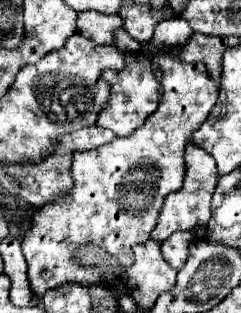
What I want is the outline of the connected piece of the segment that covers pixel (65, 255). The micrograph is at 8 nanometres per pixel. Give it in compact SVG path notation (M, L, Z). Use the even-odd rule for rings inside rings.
M174 17L168 21L164 19L156 25L156 31L150 39L152 45L160 47L160 53L152 55L152 59L150 59L152 73L162 85L162 99L160 99L156 113L152 113L152 117L148 117L144 121L144 125L140 129L136 129L136 133L132 133L130 137L124 137L124 139L116 137L114 141L106 143L104 147L74 153L74 161L72 161L74 187L70 189L70 193L56 197L56 201L50 201L44 207L40 207L36 211L36 215L32 217L30 231L34 231L34 229L52 231L54 233L52 241L62 245L62 259L56 263L54 269L40 269L38 267L38 265L42 265L40 261L26 257L28 279L30 279L34 293L46 293L48 289L54 289L54 287L60 287L62 283L72 283L72 281L76 281L76 283L98 283L100 281L100 277L94 271L88 271L84 267L82 267L82 275L70 275L72 255L74 255L76 245L80 245L80 243L98 243L104 249L108 249L108 253L118 257L124 267L132 265L132 245L144 243L150 239L150 233L156 227L164 197L182 187L182 181L186 175L186 161L184 161L186 141L206 121L206 117L210 115L210 111L218 99L218 85L208 77L206 65L204 63L186 63L178 55L172 53L172 49L182 49L192 35L194 35L192 27L188 25L188 21L184 21L180 17Z

